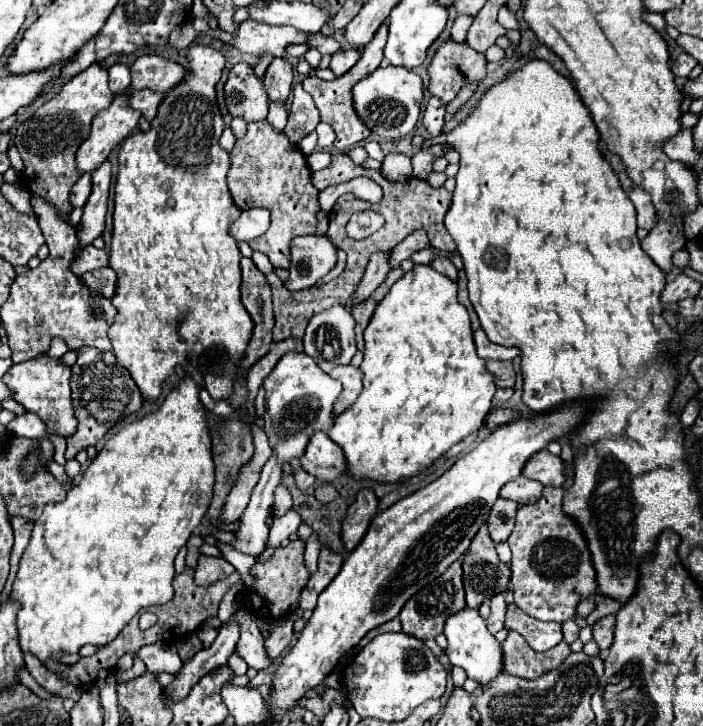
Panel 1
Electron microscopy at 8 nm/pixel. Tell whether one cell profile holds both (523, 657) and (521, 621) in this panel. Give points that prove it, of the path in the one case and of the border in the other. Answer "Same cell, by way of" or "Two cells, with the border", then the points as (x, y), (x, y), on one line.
Two cells, with the border (510, 631), (521, 635), (528, 647), (540, 653), (547, 652), (547, 650), (554, 648), (563, 641)

